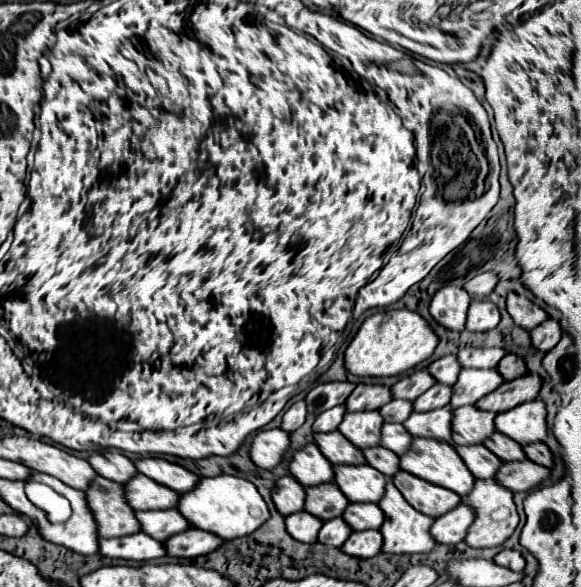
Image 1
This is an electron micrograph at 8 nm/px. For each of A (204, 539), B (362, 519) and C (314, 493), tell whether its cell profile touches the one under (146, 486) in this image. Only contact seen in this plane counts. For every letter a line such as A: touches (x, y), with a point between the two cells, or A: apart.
A: apart
B: apart
C: apart

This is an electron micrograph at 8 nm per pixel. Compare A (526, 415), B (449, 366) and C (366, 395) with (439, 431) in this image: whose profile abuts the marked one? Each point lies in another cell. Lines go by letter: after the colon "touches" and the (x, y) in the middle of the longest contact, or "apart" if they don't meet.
A: apart
B: apart
C: apart

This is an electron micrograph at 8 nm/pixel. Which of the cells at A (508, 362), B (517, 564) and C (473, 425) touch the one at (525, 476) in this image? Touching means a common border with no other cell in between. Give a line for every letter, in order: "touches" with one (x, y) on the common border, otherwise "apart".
A: apart
B: apart
C: apart

